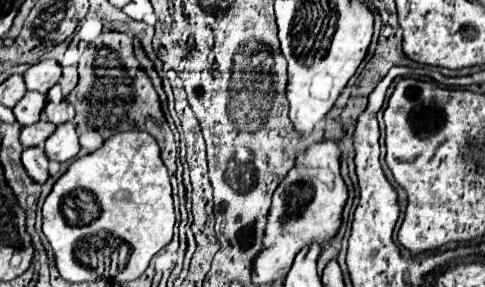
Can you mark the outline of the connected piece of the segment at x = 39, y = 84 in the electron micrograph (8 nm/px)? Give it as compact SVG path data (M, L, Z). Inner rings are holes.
M46 59L46 61L40 61L40 63L32 65L24 73L24 83L26 83L28 91L38 91L38 93L46 95L48 89L58 83L60 75L62 75L60 63L56 63L52 59Z

